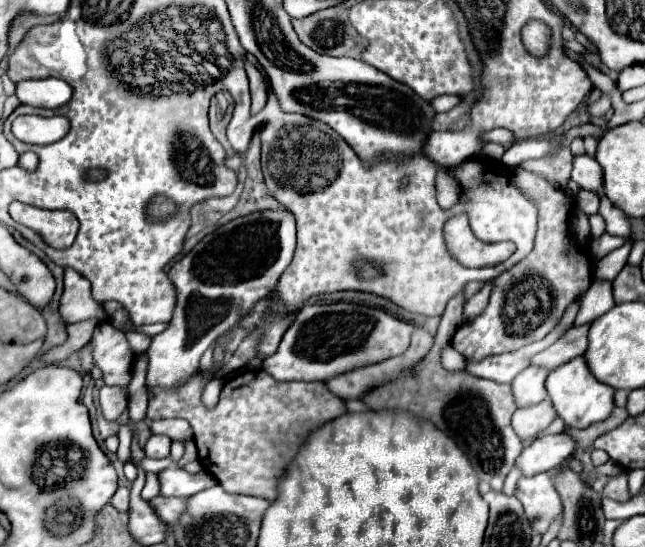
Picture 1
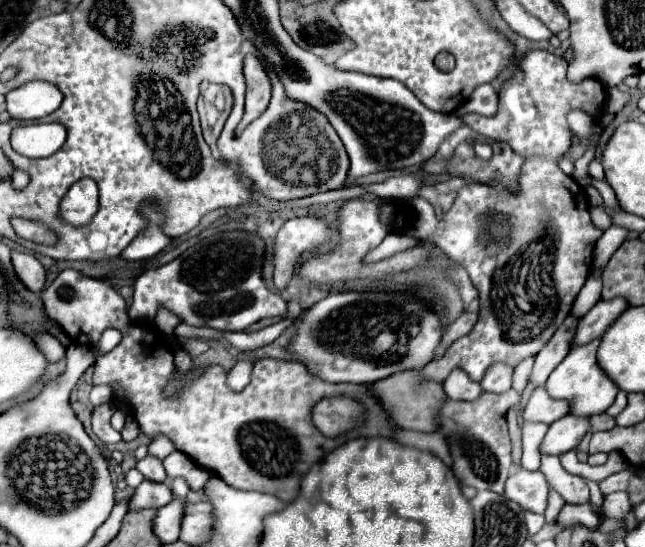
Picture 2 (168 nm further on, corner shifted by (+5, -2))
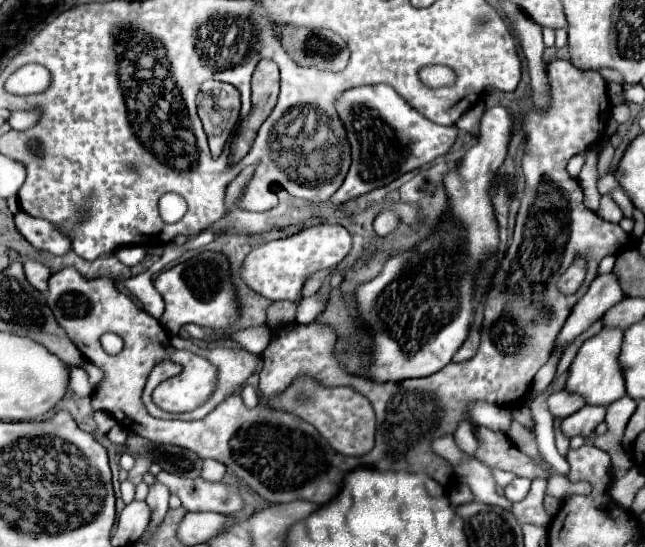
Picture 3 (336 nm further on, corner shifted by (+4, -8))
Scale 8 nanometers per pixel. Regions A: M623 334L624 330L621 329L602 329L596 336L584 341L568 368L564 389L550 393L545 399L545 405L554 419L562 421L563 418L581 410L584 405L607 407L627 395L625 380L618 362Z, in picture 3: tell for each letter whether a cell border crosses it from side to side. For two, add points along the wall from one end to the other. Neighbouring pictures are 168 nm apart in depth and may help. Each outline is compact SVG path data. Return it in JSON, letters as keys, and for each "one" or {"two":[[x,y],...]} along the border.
{"A":{"two":[[563,390],[565,389],[568,392],[577,394],[585,404]]}}

